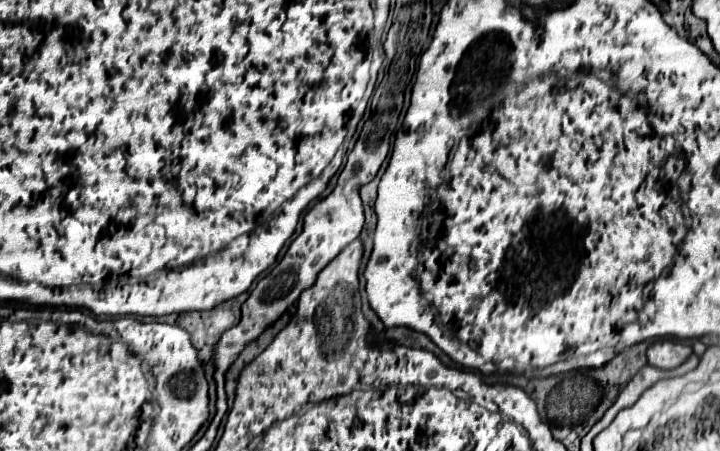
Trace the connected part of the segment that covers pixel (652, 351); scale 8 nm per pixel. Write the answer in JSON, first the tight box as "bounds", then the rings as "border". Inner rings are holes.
{"bounds":[647,340,693,370],"border":[[[657,340],[647,348],[647,362],[655,368],[671,370],[683,364],[691,352],[693,350],[689,344],[681,344],[673,340]]]}

